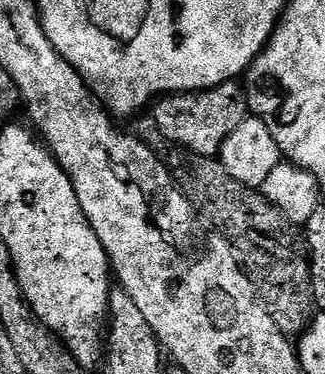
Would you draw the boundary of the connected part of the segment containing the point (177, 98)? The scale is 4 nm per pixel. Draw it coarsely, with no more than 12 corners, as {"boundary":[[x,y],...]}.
{"boundary":[[232,83],[165,96],[156,125],[196,155],[215,154],[246,116]]}

